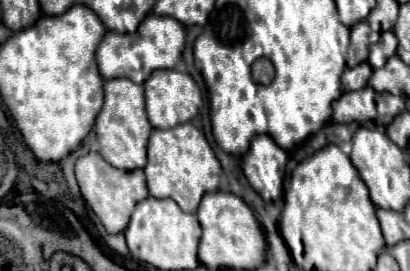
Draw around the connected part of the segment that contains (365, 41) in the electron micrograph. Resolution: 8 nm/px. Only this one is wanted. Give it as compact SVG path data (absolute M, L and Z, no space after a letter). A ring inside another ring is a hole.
M365 21L351 27L351 47L353 47L359 63L367 61L367 57L369 57L369 45L371 45L369 35L371 35L371 27Z

